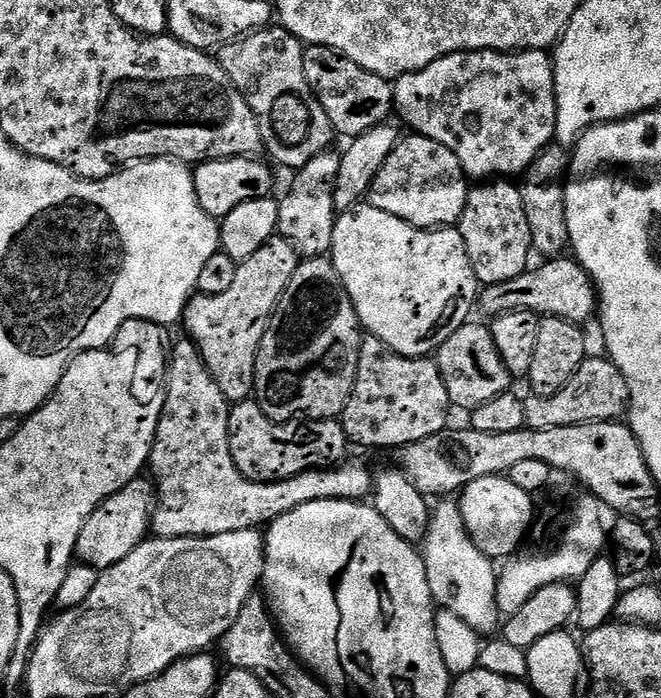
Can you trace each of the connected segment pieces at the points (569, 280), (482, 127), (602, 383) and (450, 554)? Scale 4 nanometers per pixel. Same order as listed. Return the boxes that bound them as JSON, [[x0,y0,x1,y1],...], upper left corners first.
[[478,258,598,325],[392,48,558,182],[524,354,628,430],[422,498,502,637]]

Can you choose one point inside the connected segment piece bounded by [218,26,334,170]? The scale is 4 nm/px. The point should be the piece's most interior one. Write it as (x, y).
(267, 66)

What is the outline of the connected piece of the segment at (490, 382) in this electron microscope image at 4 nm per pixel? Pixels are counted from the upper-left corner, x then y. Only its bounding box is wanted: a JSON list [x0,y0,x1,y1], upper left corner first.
[434,322,510,409]

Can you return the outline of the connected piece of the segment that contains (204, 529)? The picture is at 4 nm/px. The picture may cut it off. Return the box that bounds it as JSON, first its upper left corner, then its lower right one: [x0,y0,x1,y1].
[150,338,374,539]

